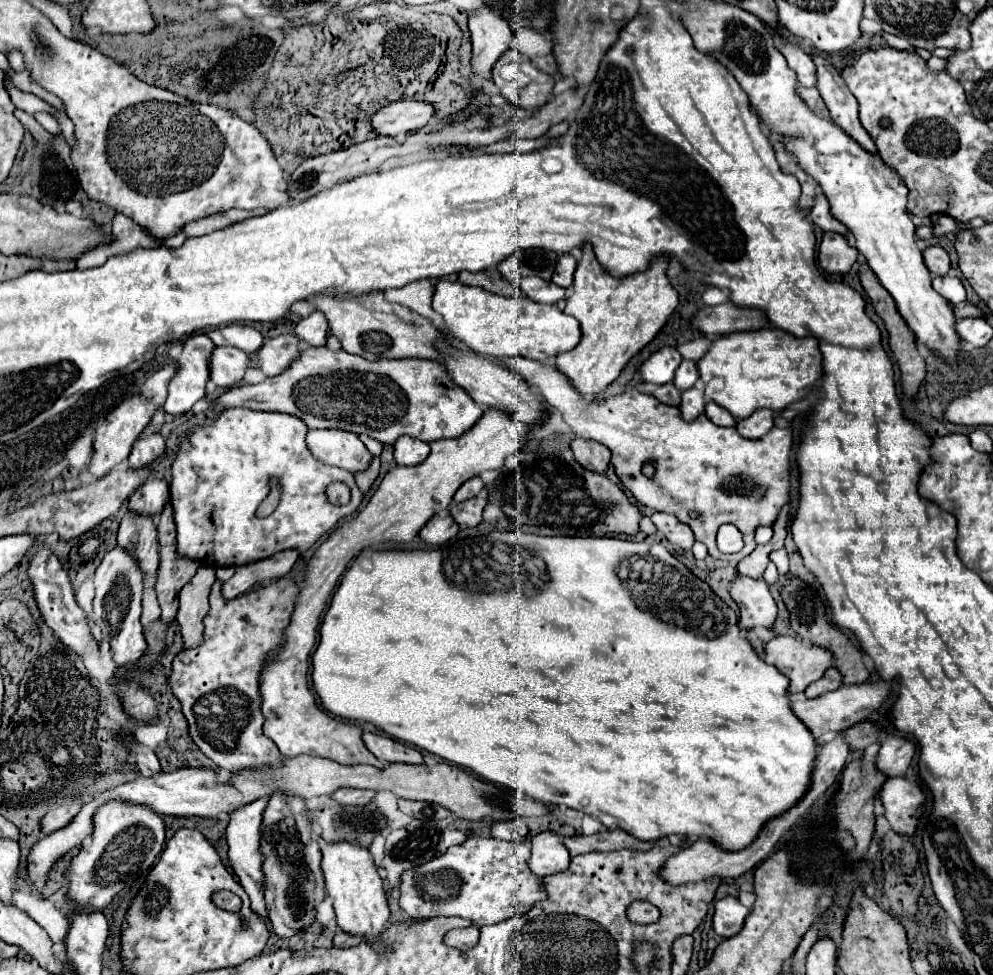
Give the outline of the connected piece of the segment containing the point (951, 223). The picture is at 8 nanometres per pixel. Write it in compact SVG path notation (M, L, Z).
M945 214L941 215L937 226L932 227L932 232L934 236L943 236L944 234L948 232L955 232L957 226L956 226L956 220L954 220L950 216L946 216Z

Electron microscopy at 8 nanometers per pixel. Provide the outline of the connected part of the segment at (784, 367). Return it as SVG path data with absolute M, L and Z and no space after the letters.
M780 328L734 332L734 334L718 338L716 342L712 342L708 354L698 360L698 372L700 372L700 380L704 382L706 398L714 400L716 404L724 404L724 408L728 408L734 414L734 418L738 418L738 420L742 420L744 416L750 416L754 410L760 410L760 408L780 412L788 404L798 402L808 392L816 390L820 386L816 382L824 378L822 354L818 348L818 340L812 336L796 338Z

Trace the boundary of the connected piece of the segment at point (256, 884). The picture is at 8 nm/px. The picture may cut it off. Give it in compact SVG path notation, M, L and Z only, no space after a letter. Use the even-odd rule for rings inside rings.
M268 798L264 800L256 800L252 804L248 804L246 808L238 808L236 812L230 814L230 824L228 824L228 856L230 856L230 864L240 880L240 884L244 886L246 894L250 896L252 900L252 910L256 914L260 914L260 918L266 918L266 912L264 912L264 888L262 888L262 882L264 882L264 872L260 872L260 824L262 824L262 814L264 814L264 808L266 808L266 802Z

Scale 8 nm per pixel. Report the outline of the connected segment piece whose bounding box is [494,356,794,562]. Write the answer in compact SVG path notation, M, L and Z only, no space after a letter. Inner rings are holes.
M522 356L494 360L516 372L530 386L536 386L548 404L562 414L574 434L604 444L612 452L612 466L618 478L634 498L646 508L672 514L688 524L696 540L708 546L708 554L713 558L740 562L748 556L756 548L756 528L772 526L782 506L790 500L790 452L794 446L790 426L774 426L764 438L748 440L736 428L712 424L704 414L688 422L682 418L680 408L636 390L608 398L584 398L552 364ZM648 460L656 468L652 480L642 474L642 466ZM690 510L698 512L698 516L690 518ZM722 524L734 524L742 532L744 548L740 552L721 556L716 548L716 530Z

